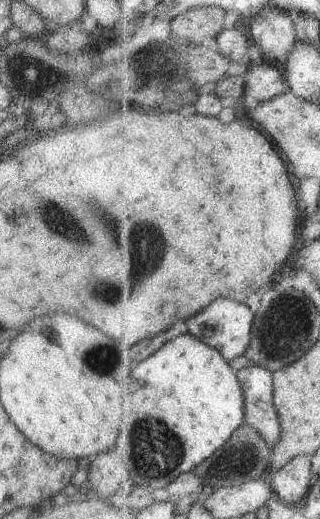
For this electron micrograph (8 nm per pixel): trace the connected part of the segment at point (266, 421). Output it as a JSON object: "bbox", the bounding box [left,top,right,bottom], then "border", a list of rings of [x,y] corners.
{"bbox":[238,364,280,451],"border":[[[254,364],[238,371],[244,388],[246,423],[254,427],[268,443],[271,451],[280,442],[280,415],[273,405],[273,375]]]}

